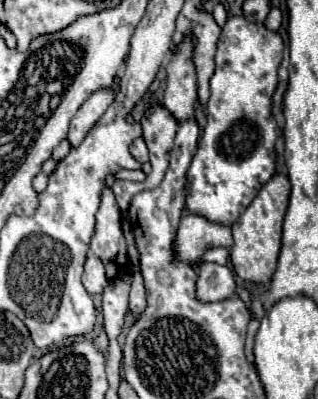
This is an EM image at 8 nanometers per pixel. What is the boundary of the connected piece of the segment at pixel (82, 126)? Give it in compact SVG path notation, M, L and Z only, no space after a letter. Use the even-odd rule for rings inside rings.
M99 89L79 107L75 117L71 119L71 127L69 127L69 135L67 135L67 139L73 147L77 147L85 139L87 131L99 121L99 117L107 111L111 101L115 101L115 91Z

